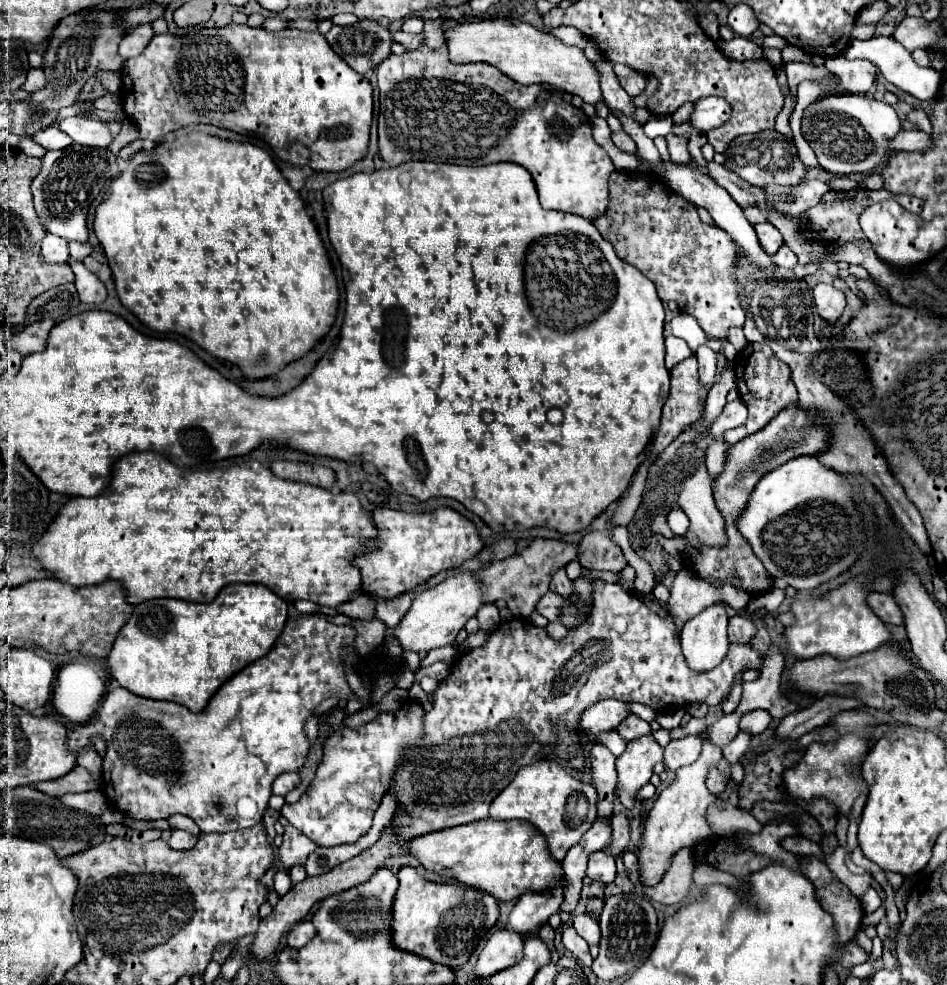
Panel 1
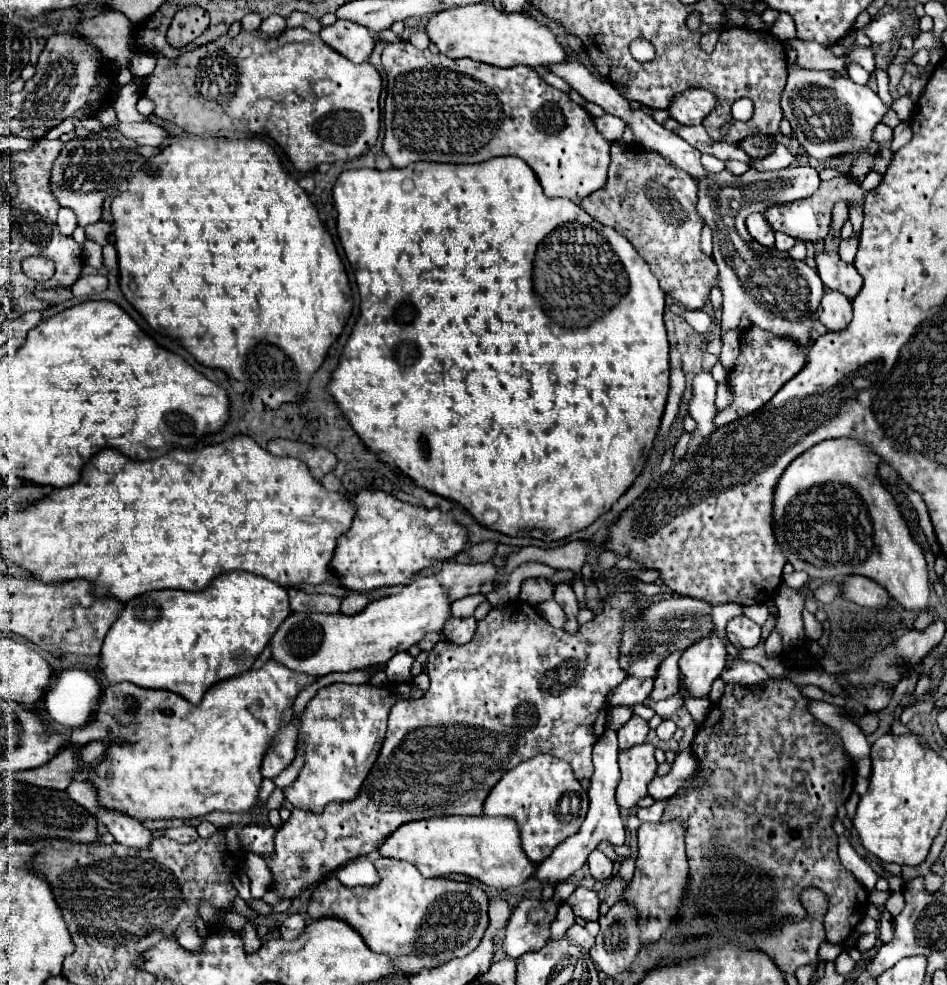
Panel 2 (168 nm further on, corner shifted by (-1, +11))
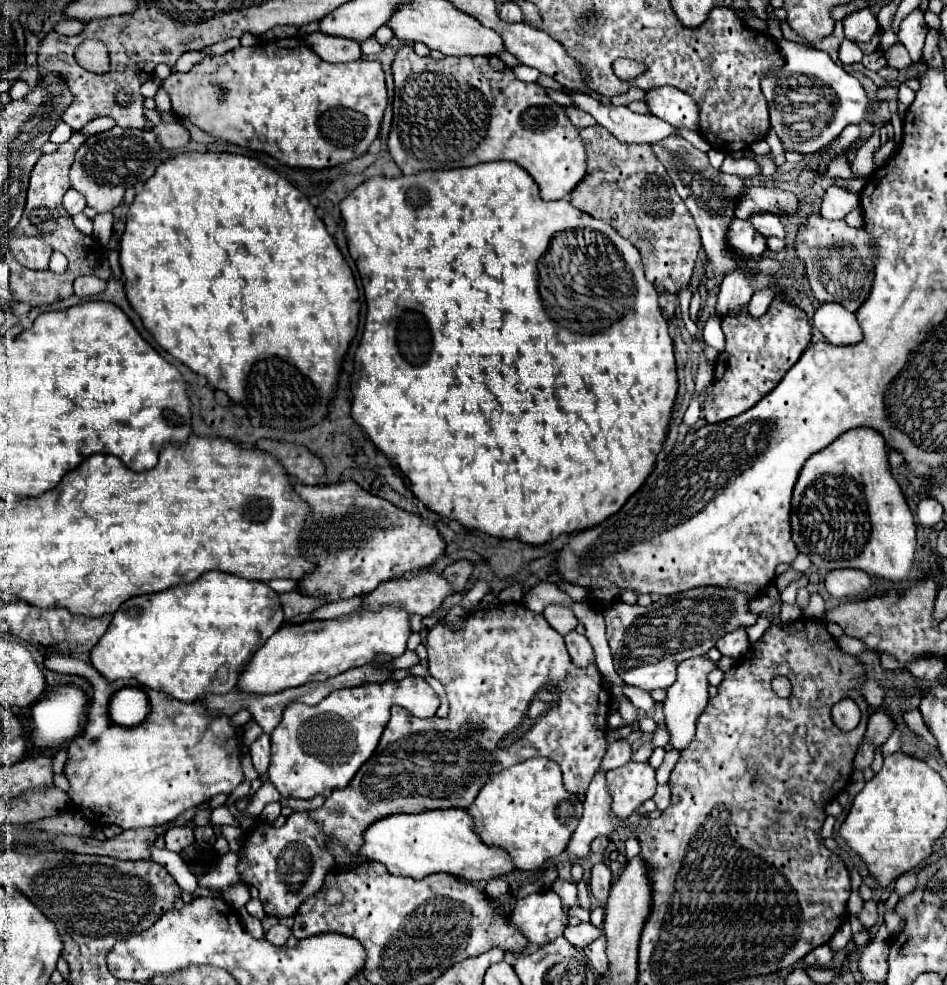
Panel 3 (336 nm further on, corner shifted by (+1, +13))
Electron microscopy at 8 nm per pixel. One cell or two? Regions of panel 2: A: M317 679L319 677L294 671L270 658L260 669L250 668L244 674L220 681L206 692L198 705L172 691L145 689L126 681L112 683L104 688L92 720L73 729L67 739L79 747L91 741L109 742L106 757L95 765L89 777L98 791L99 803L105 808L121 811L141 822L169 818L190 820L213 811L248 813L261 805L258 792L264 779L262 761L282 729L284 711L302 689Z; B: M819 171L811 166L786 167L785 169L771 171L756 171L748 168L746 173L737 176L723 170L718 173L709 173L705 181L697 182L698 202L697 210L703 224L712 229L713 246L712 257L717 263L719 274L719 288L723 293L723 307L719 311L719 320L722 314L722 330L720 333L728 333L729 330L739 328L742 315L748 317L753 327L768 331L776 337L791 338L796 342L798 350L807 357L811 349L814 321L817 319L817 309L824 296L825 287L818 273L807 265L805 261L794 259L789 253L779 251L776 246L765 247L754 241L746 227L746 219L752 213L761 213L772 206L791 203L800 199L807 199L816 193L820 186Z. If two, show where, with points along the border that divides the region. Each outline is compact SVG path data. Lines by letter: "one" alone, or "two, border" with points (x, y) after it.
A: one
B: one

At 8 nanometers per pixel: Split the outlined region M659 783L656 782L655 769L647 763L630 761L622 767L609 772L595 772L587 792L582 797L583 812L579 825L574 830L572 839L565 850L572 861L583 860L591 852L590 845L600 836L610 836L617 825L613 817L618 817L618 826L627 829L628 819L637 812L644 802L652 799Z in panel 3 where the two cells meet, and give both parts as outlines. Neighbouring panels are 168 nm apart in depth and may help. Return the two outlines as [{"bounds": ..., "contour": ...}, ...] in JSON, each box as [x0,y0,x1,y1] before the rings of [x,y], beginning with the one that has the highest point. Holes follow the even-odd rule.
[{"bounds":[605,761,659,829],"contour":[[[630,761],[622,767],[605,772],[611,798],[611,816],[618,817],[618,826],[627,829],[628,819],[644,802],[652,799],[659,783],[655,769],[647,763]]]},{"bounds":[565,772,617,861],"contour":[[[595,772],[582,802],[582,817],[565,850],[572,861],[587,858],[592,842],[600,836],[610,836],[617,827],[611,816],[611,798],[605,772]]]}]

